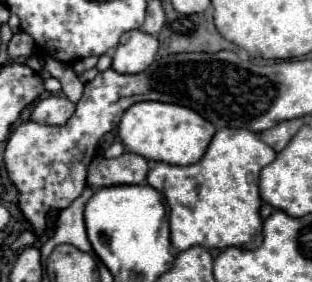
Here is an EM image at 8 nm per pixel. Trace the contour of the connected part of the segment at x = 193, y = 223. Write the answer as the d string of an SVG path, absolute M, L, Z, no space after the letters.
M219 129L203 159L179 167L179 165L167 165L167 163L155 163L153 169L147 173L147 183L163 193L169 205L169 227L171 227L171 245L177 251L185 251L193 245L203 245L205 249L225 249L225 247L239 247L239 249L257 249L263 243L261 233L261 199L259 199L259 173L265 165L269 165L275 159L275 151L265 145L253 131L245 129Z

